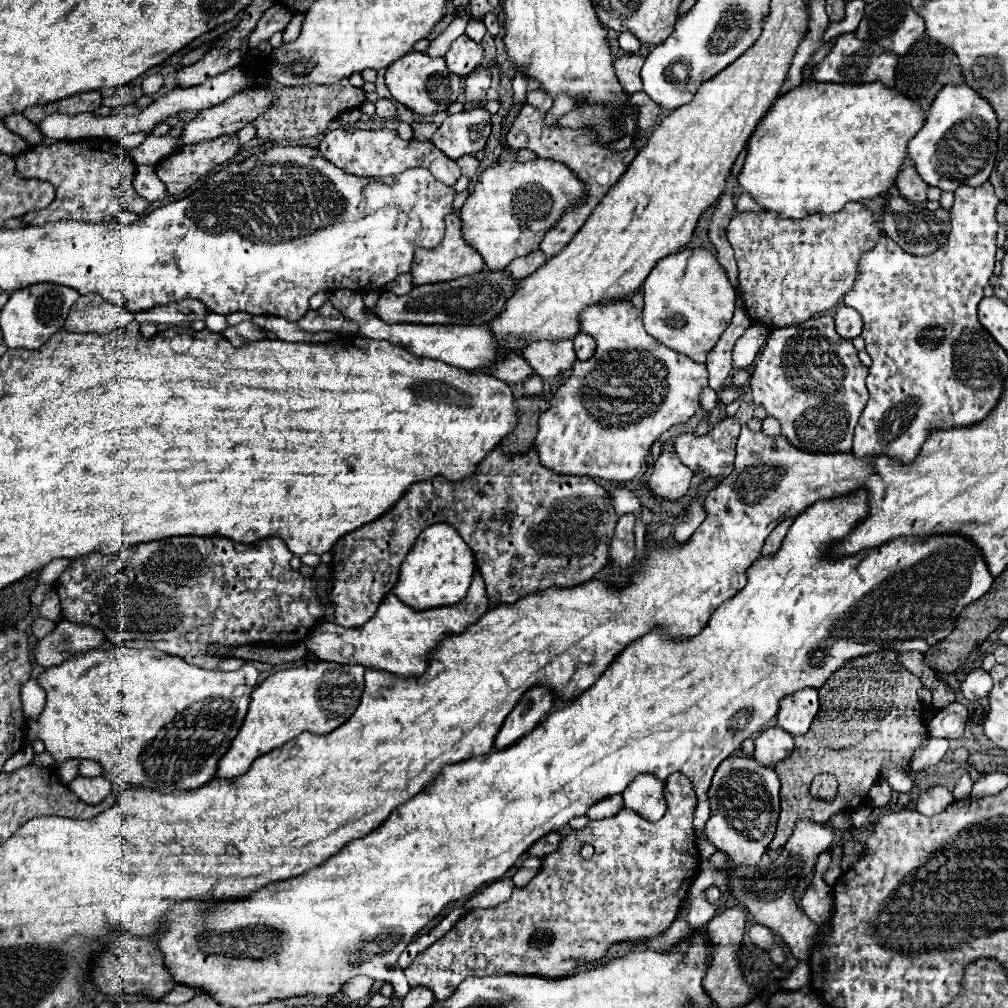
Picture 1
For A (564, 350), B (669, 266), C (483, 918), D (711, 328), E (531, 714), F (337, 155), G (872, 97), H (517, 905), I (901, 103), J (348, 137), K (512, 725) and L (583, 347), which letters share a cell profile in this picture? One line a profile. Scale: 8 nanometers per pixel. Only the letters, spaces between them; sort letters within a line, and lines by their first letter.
A
B D
C H
E K
F J
G I
L

